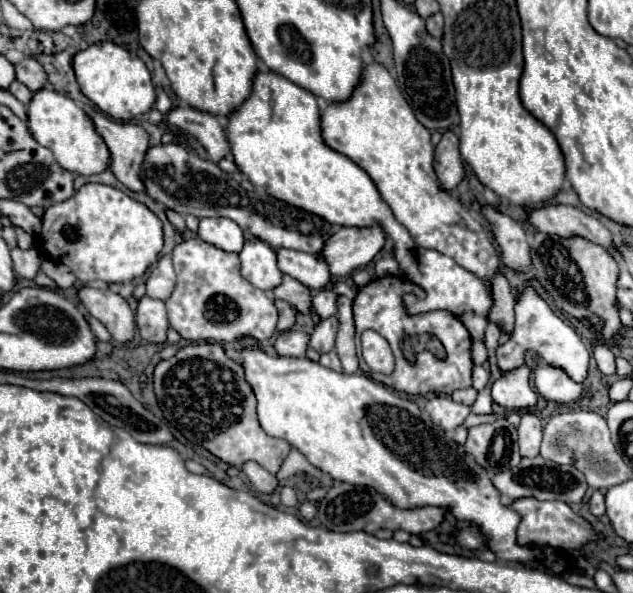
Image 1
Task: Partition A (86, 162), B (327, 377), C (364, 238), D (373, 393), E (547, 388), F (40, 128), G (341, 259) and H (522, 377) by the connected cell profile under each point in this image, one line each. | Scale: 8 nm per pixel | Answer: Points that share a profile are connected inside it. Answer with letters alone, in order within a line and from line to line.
A F
B D
C G
E
H

